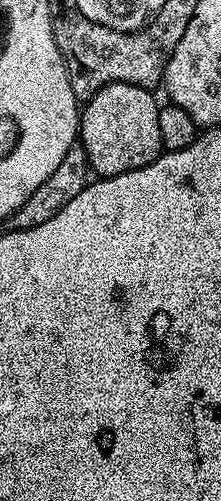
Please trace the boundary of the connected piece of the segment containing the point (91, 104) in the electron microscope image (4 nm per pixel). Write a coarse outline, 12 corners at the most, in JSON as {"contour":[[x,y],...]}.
{"contour":[[111,82],[86,99],[87,164],[112,178],[164,153],[160,103]]}

